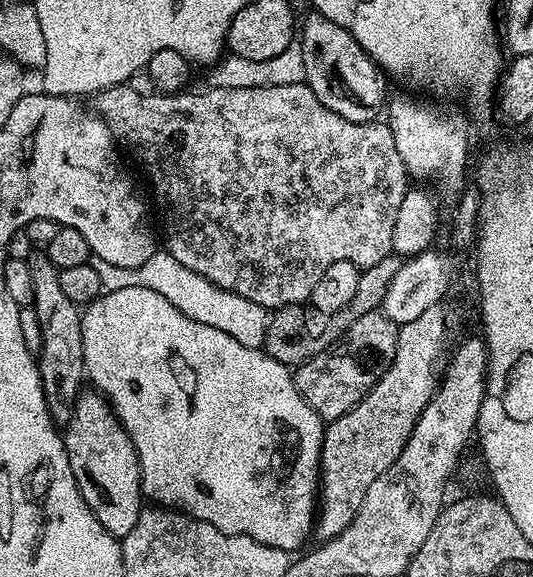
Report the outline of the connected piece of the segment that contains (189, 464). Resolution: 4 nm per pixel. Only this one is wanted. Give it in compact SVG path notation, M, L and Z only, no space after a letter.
M145 287L104 291L93 303L87 304L82 311L82 345L87 382L108 400L112 412L126 429L138 453L141 492L145 496L152 495L153 504L206 521L227 535L245 535L254 541L262 541L262 545L277 547L289 553L301 550L299 547L307 541L308 535L310 539L313 534L314 520L318 514L320 454L326 423L318 413L314 413L314 409L310 409L310 405L306 405L302 393L298 393L296 388L293 372L285 363L270 357L260 347L242 345L234 341L234 337L224 336L222 329L214 329L214 325L202 325L202 321L186 317L186 313L174 309L174 305L170 305L162 293L154 293L154 289Z

